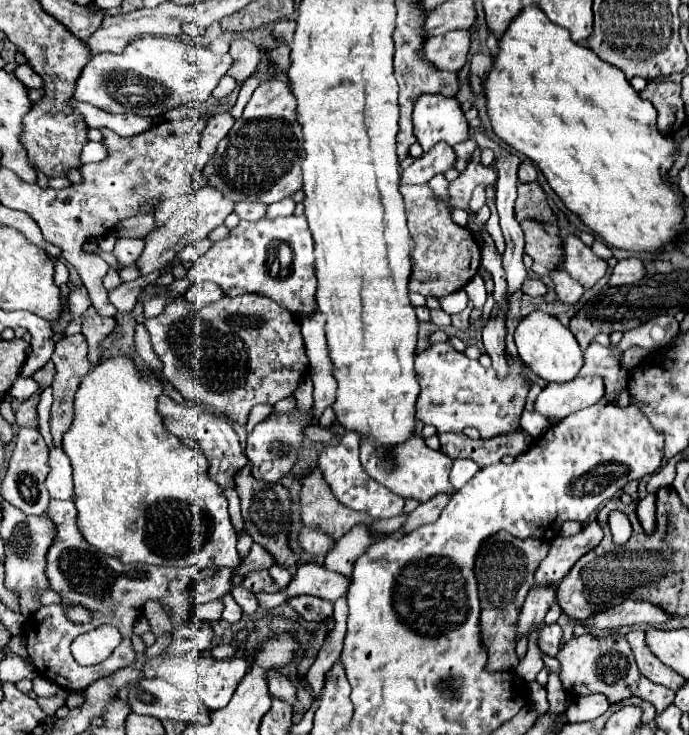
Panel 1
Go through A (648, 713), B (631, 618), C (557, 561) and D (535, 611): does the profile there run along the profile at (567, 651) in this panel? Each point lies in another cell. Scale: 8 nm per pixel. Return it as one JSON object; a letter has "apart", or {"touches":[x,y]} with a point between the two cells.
{"A":{"touches":[645,700]},"B":{"touches":[609,631]},"C":"apart","D":"apart"}

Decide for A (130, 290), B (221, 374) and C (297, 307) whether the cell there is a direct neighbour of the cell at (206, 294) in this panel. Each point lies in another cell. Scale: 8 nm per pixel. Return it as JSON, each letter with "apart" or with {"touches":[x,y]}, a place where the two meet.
{"A":"apart","B":{"touches":[201,305]},"C":{"touches":[213,282]}}

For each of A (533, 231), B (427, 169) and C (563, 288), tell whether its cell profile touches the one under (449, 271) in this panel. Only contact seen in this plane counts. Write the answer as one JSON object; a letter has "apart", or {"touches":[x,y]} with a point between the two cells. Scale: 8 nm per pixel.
{"A":"apart","B":{"touches":[414,184]},"C":"apart"}

